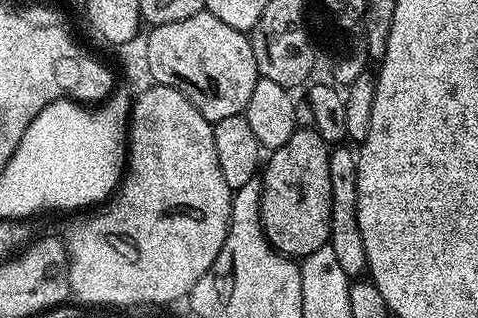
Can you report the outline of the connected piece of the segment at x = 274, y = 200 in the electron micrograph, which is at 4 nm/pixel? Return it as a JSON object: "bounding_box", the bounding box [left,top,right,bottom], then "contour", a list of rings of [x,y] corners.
{"bounding_box":[261,129,331,261],"contour":[[[315,129],[296,130],[293,136],[287,141],[287,145],[280,147],[278,151],[272,152],[268,156],[267,162],[263,167],[263,190],[261,192],[261,223],[265,226],[265,236],[267,241],[277,250],[280,255],[287,255],[294,261],[300,261],[305,256],[315,253],[315,249],[326,246],[331,233],[331,173],[327,169],[329,164],[330,144],[323,141],[323,137],[319,137],[319,133]]]}

